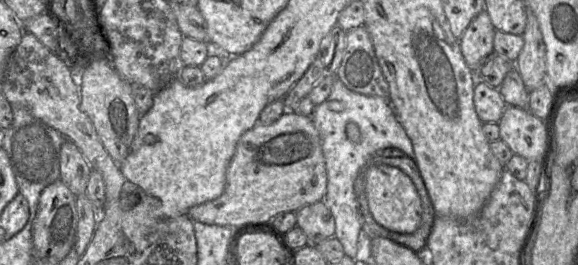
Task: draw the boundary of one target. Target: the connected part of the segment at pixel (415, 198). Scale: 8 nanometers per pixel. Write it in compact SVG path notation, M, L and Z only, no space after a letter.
M367 164L366 196L375 221L390 232L414 233L422 222L422 203L410 177L397 167Z

